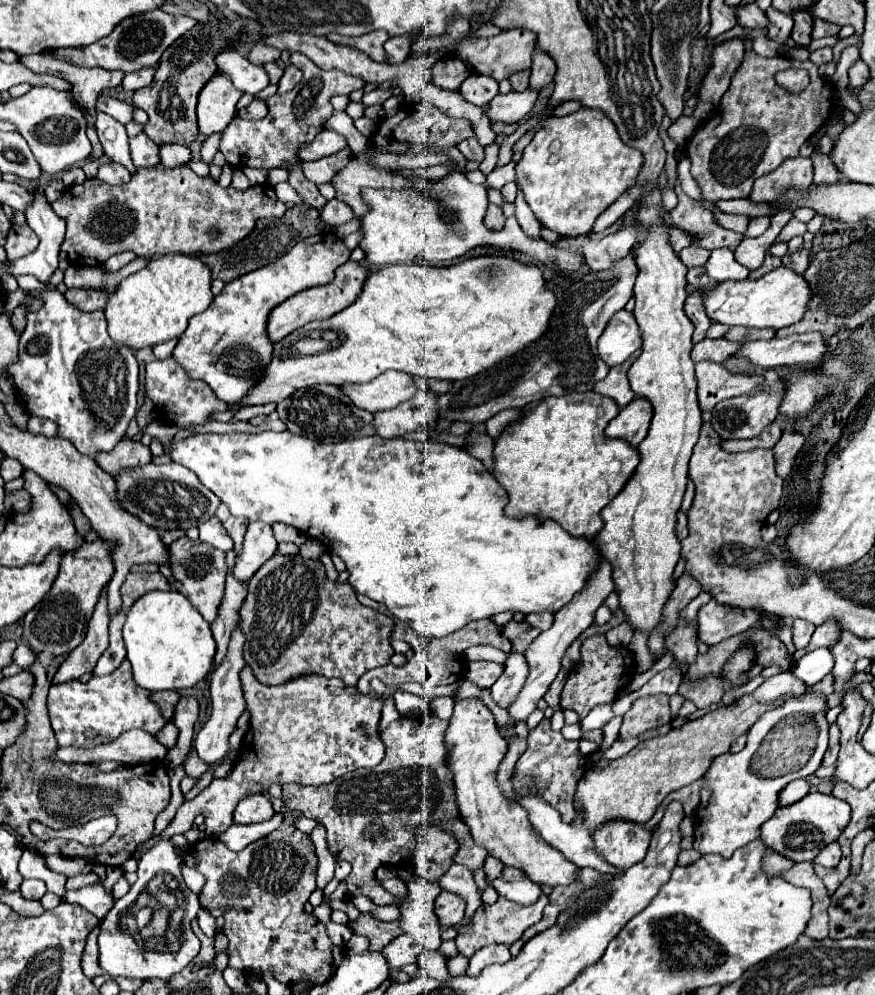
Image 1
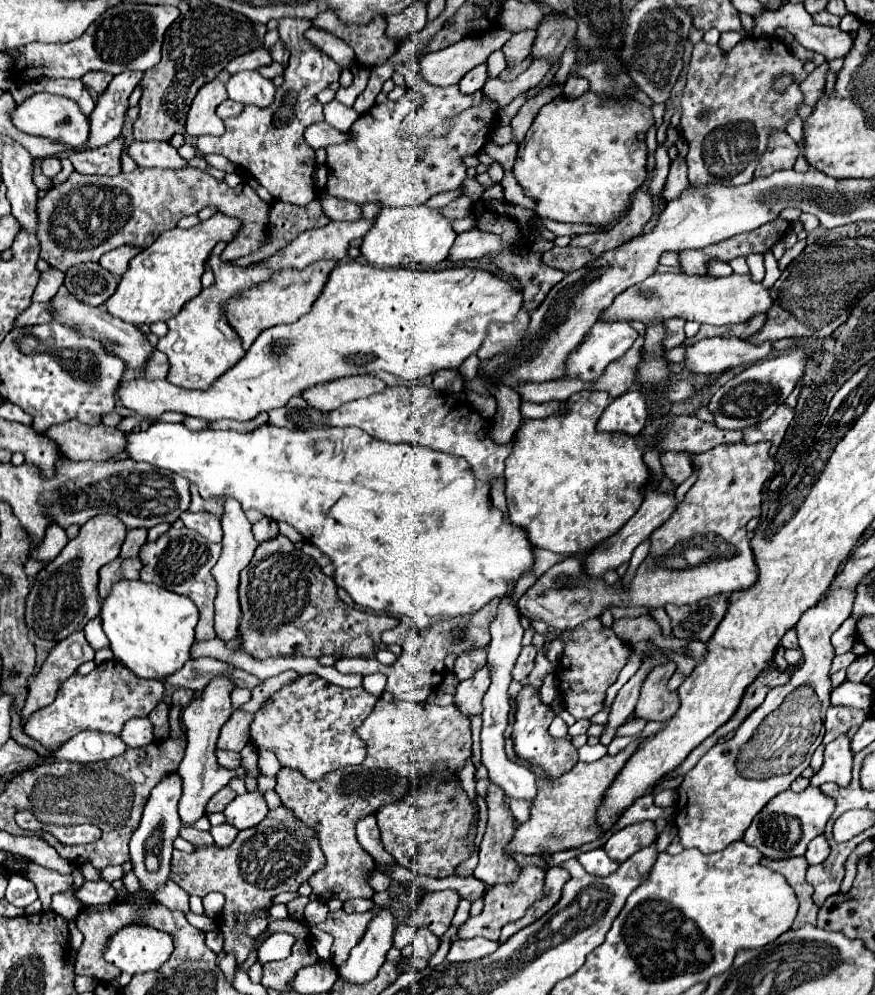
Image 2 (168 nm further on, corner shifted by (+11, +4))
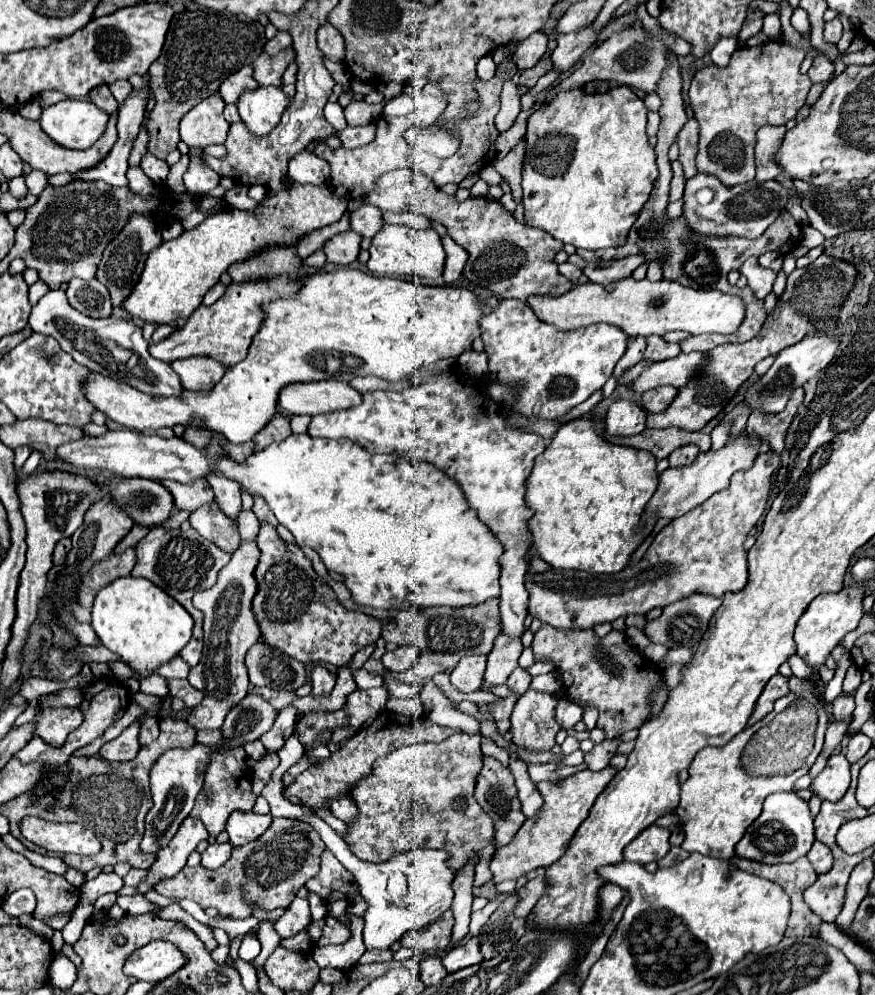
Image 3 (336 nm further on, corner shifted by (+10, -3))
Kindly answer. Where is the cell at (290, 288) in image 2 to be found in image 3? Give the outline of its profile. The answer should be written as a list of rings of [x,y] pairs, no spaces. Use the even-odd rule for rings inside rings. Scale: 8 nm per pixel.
[[[281,276],[265,278],[259,282],[231,284],[213,306],[199,306],[183,328],[171,332],[165,340],[151,344],[149,354],[165,364],[191,356],[207,356],[221,362],[225,368],[231,368],[233,364],[241,362],[247,356],[247,348],[263,320],[261,304],[277,298],[295,296],[299,286],[301,282],[291,282],[289,278],[281,278]]]

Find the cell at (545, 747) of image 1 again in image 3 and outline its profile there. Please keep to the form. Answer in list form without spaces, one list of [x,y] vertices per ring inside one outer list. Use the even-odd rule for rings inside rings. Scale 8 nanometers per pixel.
[[[527,690],[525,696],[519,696],[513,714],[511,714],[511,732],[513,732],[513,744],[523,746],[527,750],[551,750],[555,746],[555,736],[561,730],[561,726],[555,720],[555,708],[559,698],[555,694]]]

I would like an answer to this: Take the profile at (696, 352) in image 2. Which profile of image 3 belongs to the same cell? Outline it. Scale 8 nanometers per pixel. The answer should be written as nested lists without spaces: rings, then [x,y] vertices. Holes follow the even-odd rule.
[[[691,352],[691,354],[679,354],[671,360],[655,362],[649,368],[645,368],[639,378],[633,380],[631,390],[633,392],[647,392],[657,386],[683,386],[687,384],[695,372],[699,372],[701,364],[705,364],[705,354],[703,352]]]

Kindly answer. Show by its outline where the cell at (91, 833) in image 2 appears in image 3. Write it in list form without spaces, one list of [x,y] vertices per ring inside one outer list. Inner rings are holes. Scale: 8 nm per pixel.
[[[25,818],[21,832],[33,844],[57,854],[93,854],[101,850],[95,834],[81,824],[51,824],[39,818]]]

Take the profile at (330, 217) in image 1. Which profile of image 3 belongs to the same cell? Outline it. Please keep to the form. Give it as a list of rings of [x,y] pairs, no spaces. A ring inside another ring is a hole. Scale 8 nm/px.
[[[365,204],[353,212],[351,230],[355,230],[357,234],[373,238],[381,228],[383,228],[383,216],[381,216],[381,210],[377,206]]]

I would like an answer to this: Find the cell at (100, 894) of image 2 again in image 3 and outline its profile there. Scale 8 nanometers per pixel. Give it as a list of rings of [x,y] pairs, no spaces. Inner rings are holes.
[[[143,895],[123,896],[117,897],[117,904],[127,912],[127,914],[145,914],[145,912],[157,912],[159,906],[149,902]]]

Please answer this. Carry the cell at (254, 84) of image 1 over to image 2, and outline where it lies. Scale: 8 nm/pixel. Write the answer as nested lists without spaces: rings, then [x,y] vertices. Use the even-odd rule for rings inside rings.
[[[240,71],[226,83],[228,97],[242,105],[270,105],[274,97],[274,83],[262,77],[258,71]]]

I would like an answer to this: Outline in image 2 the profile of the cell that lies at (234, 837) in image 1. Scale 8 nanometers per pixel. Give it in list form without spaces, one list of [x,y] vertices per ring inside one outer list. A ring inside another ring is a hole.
[[[222,823],[222,825],[216,825],[210,829],[210,835],[214,837],[214,843],[220,845],[220,847],[228,847],[236,835],[238,835],[238,829],[232,827],[230,823]]]

